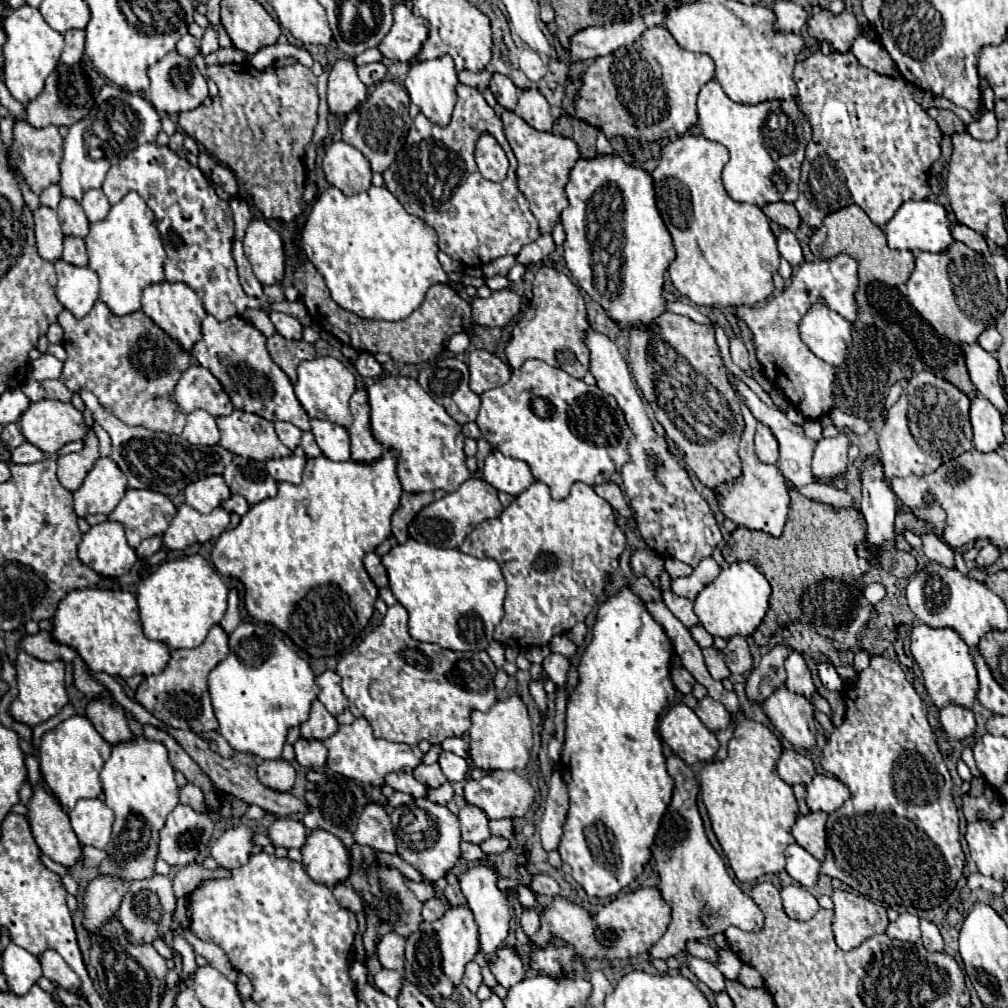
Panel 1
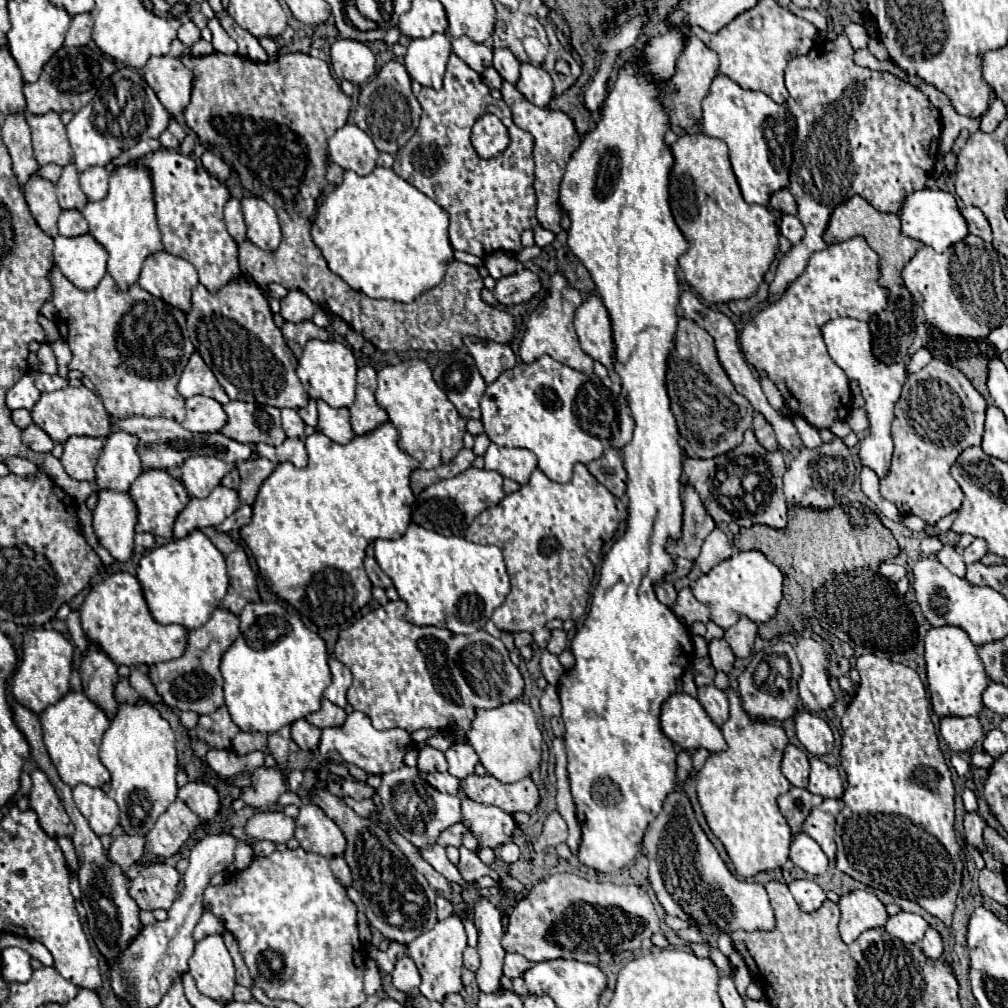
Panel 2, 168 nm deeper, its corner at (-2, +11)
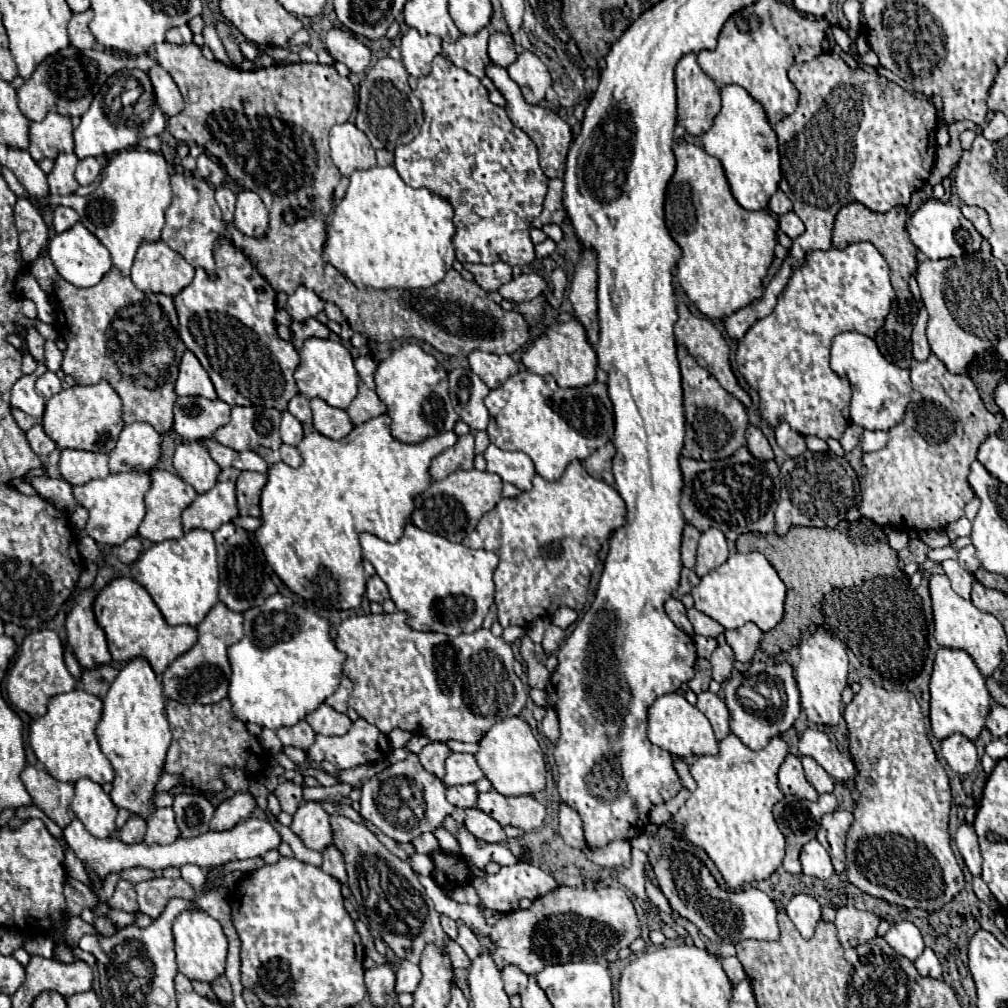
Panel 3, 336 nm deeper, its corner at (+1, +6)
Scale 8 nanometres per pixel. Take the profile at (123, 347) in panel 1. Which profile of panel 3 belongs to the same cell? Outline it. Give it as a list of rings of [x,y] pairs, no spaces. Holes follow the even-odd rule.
[[[46,249],[30,271],[56,305],[54,329],[68,343],[62,371],[72,375],[78,385],[108,381],[122,399],[124,423],[146,421],[158,433],[168,431],[174,423],[172,407],[176,403],[174,383],[178,377],[178,361],[186,351],[178,337],[178,315],[172,297],[136,289],[130,277],[124,277],[116,267],[98,285],[78,289],[58,275]],[[148,331],[154,331],[154,341],[148,339]]]

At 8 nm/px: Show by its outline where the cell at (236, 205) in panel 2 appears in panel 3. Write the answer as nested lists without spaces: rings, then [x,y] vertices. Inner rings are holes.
[[[216,187],[216,201],[222,209],[222,219],[232,221],[234,219],[234,205],[236,205],[236,195],[228,187]]]

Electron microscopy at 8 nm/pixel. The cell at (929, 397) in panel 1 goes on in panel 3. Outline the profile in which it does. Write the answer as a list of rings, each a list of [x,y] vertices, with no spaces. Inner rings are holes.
[[[932,353],[926,361],[912,363],[910,379],[914,391],[904,421],[888,431],[890,439],[884,449],[864,453],[862,457],[866,475],[860,513],[882,527],[892,527],[898,531],[942,531],[946,525],[964,515],[964,505],[974,497],[974,491],[968,483],[970,463],[976,459],[978,447],[986,441],[986,437],[1000,433],[1000,423],[984,407],[972,379],[968,375],[950,373]]]

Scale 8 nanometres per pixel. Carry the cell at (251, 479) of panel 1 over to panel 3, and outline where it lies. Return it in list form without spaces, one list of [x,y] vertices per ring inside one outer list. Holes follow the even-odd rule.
[[[242,471],[236,481],[236,497],[240,515],[260,517],[260,491],[266,485],[266,475]]]

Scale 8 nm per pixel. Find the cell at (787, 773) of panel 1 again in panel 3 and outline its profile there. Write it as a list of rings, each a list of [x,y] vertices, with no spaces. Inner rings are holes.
[[[788,753],[786,761],[782,763],[782,767],[778,771],[778,787],[784,795],[796,795],[796,797],[804,797],[808,801],[818,801],[816,789],[804,777],[800,759],[794,757],[792,753]]]

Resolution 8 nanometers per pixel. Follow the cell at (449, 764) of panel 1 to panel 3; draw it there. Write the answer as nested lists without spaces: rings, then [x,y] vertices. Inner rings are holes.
[[[452,753],[446,759],[444,783],[448,787],[454,787],[454,785],[470,785],[470,783],[480,781],[482,777],[484,777],[484,773],[478,767],[474,755],[468,755],[468,753]]]

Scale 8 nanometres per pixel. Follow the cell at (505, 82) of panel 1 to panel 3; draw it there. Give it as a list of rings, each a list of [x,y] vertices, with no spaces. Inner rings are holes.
[[[492,33],[490,39],[488,39],[488,55],[494,63],[506,67],[510,63],[514,63],[514,57],[516,51],[514,51],[514,41],[512,41],[512,35],[510,33]]]

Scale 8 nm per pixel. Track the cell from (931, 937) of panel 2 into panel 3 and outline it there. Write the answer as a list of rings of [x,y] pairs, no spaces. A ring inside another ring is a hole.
[[[924,949],[922,957],[918,957],[914,961],[914,967],[916,971],[922,975],[922,977],[932,977],[932,979],[942,979],[942,965],[938,961],[938,957],[934,955],[932,949]]]

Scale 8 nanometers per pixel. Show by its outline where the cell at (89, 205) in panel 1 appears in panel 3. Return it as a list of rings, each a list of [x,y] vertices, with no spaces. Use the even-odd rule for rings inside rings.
[[[96,157],[80,159],[78,167],[76,167],[76,181],[80,185],[90,185],[90,183],[94,183],[98,179],[100,169],[102,169],[102,163]]]

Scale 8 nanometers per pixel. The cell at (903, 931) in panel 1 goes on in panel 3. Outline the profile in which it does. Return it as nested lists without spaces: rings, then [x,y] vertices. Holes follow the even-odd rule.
[[[900,921],[900,923],[894,923],[890,927],[890,931],[884,935],[886,943],[896,951],[900,953],[902,957],[914,961],[922,955],[924,951],[924,941],[922,941],[922,935],[918,931],[918,927],[910,921]]]

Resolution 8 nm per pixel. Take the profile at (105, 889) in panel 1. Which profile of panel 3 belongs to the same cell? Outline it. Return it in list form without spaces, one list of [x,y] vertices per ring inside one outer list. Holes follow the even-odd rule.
[[[132,815],[126,821],[126,825],[118,831],[118,837],[122,841],[138,841],[140,843],[144,833],[146,833],[146,819],[142,819],[140,815]]]

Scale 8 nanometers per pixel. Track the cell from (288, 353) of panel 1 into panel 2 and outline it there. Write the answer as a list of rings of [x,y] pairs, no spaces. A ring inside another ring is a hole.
[[[285,322],[283,328],[281,328],[281,332],[285,336],[287,346],[293,350],[295,358],[301,356],[301,350],[307,344],[307,340],[313,340],[313,338],[327,340],[327,330],[317,328],[313,322],[301,322],[301,324],[289,324],[289,322]]]

